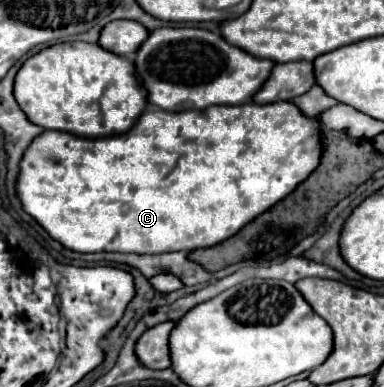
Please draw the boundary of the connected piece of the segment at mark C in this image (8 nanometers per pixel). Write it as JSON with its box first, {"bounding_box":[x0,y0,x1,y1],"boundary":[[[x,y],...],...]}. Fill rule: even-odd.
{"bounding_box":[18,102,324,254],"boundary":[[[272,102],[272,104],[240,104],[240,106],[208,106],[204,110],[186,110],[186,112],[164,112],[164,110],[146,110],[136,126],[126,134],[108,136],[108,138],[80,138],[68,132],[46,130],[40,134],[30,148],[26,150],[20,162],[18,176],[18,196],[24,210],[34,216],[48,234],[74,252],[134,252],[134,254],[160,254],[176,250],[196,250],[216,246],[222,240],[234,236],[244,224],[252,222],[262,212],[270,210],[276,202],[284,200],[298,184],[302,184],[320,164],[324,146],[322,146],[322,126],[316,118],[308,118],[292,102]]]}

